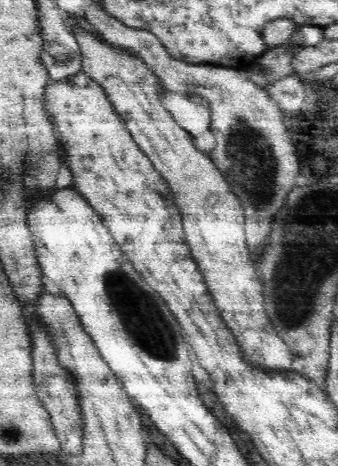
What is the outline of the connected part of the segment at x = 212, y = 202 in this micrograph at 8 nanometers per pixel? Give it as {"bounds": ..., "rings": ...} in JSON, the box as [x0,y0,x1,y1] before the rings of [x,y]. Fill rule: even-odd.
{"bounds":[68,17,293,370],"rings":[[[69,17],[68,25],[76,37],[82,53],[82,71],[90,76],[93,81],[102,86],[106,91],[106,97],[114,105],[116,113],[125,122],[136,144],[142,152],[152,161],[154,168],[164,177],[173,192],[175,203],[178,205],[182,220],[184,220],[184,232],[186,242],[190,246],[190,254],[198,267],[198,270],[206,280],[208,292],[214,299],[222,320],[234,335],[242,356],[251,366],[265,368],[266,370],[293,370],[293,354],[284,339],[279,336],[273,322],[268,318],[265,311],[263,286],[257,270],[255,260],[247,247],[244,228],[244,209],[238,202],[238,197],[231,191],[227,180],[222,176],[218,167],[212,162],[211,157],[202,153],[188,131],[180,128],[174,120],[173,114],[164,108],[160,94],[166,94],[168,90],[162,85],[162,81],[147,68],[146,63],[128,49],[122,49],[112,45],[110,41],[101,38],[98,31],[90,27],[86,18]]]}

